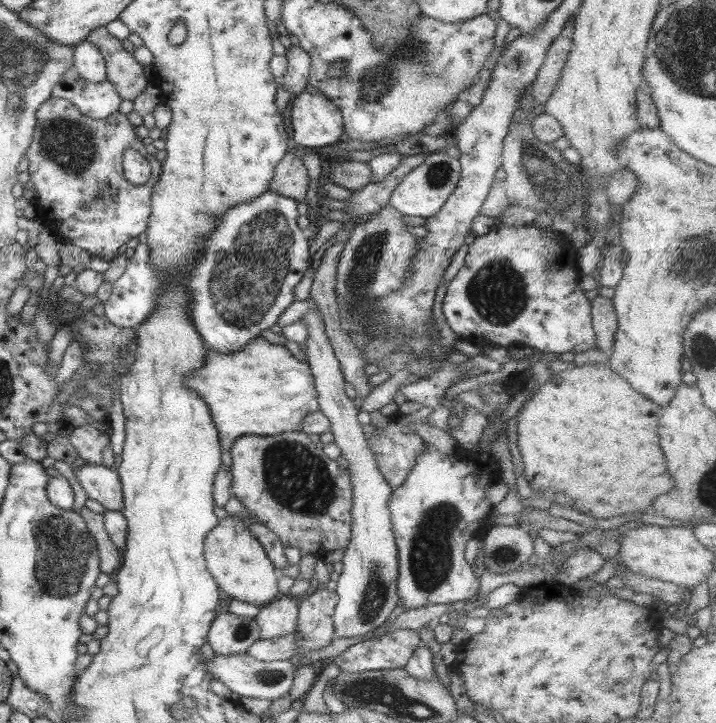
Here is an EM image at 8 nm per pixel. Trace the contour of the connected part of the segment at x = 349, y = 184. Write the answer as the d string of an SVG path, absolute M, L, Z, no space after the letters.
M344 162L330 168L324 173L324 180L328 180L349 191L356 191L371 183L371 169L366 163Z

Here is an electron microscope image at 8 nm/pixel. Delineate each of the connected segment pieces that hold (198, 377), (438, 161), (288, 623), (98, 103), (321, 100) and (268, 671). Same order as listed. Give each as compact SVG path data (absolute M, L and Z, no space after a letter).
M262 336L234 353L222 354L206 346L202 369L192 371L184 386L194 390L208 404L223 450L230 450L240 436L274 436L300 431L301 421L319 410L309 364L291 355L284 345L271 344Z
M440 150L427 154L423 164L412 170L393 191L389 209L398 210L403 216L414 216L428 219L440 213L461 178L461 163Z
M281 595L279 598L273 599L267 605L261 606L259 612L260 613L255 618L255 622L260 630L260 639L279 638L296 631L299 606L296 604L296 601L292 596Z
M70 66L60 82L54 85L51 97L72 102L84 116L90 116L94 120L108 118L118 111L122 99L110 80L88 82L78 74L74 66Z
M301 92L292 103L294 142L306 149L333 145L344 133L341 110L324 95Z
M248 654L229 656L217 655L212 661L205 662L207 672L213 679L221 681L240 697L258 698L269 701L278 700L290 693L296 676L296 664L290 661L262 662Z

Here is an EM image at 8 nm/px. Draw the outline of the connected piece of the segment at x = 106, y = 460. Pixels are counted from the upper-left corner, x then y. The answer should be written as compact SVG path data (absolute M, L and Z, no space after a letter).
M90 426L72 429L68 437L78 456L88 465L102 465L110 467L114 464L114 452L110 447L108 435L96 431Z

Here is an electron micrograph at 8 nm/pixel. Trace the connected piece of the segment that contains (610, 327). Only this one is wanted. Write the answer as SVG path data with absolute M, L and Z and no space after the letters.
M599 295L591 301L591 316L594 332L596 332L596 347L611 349L618 328L613 300Z

